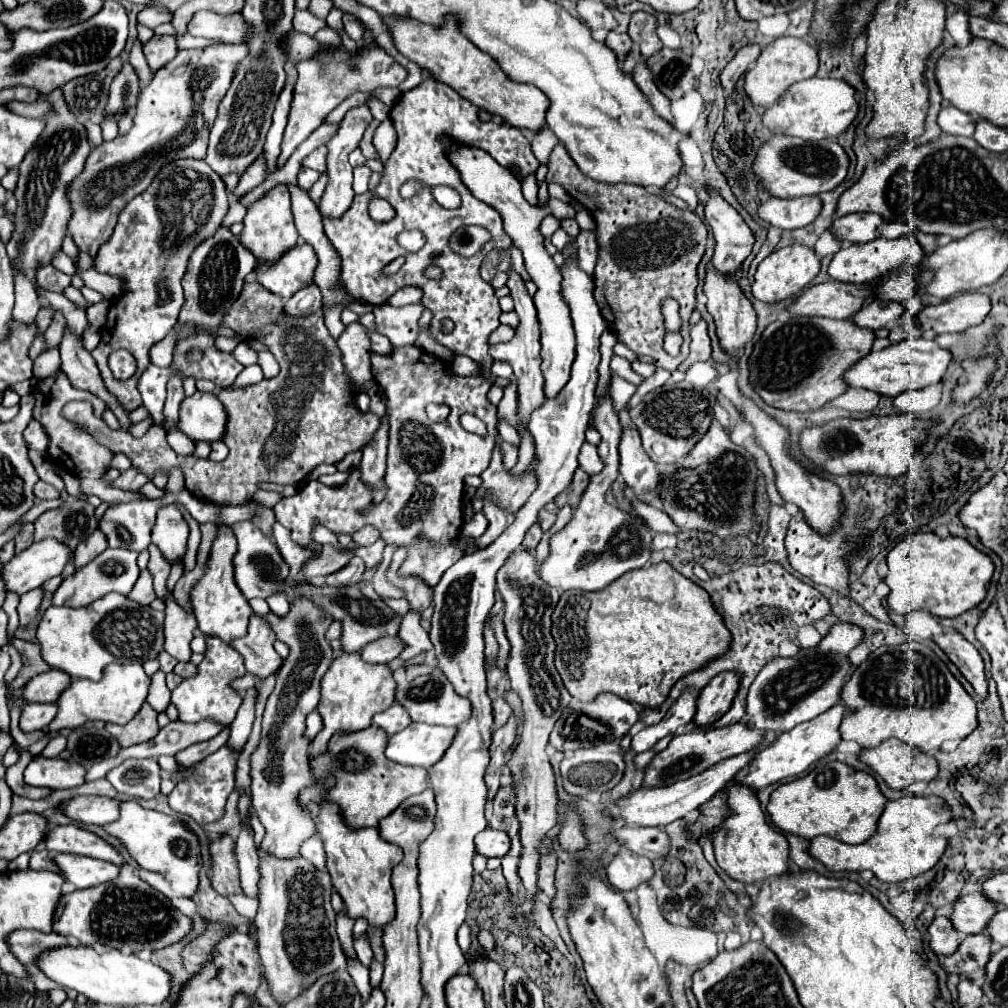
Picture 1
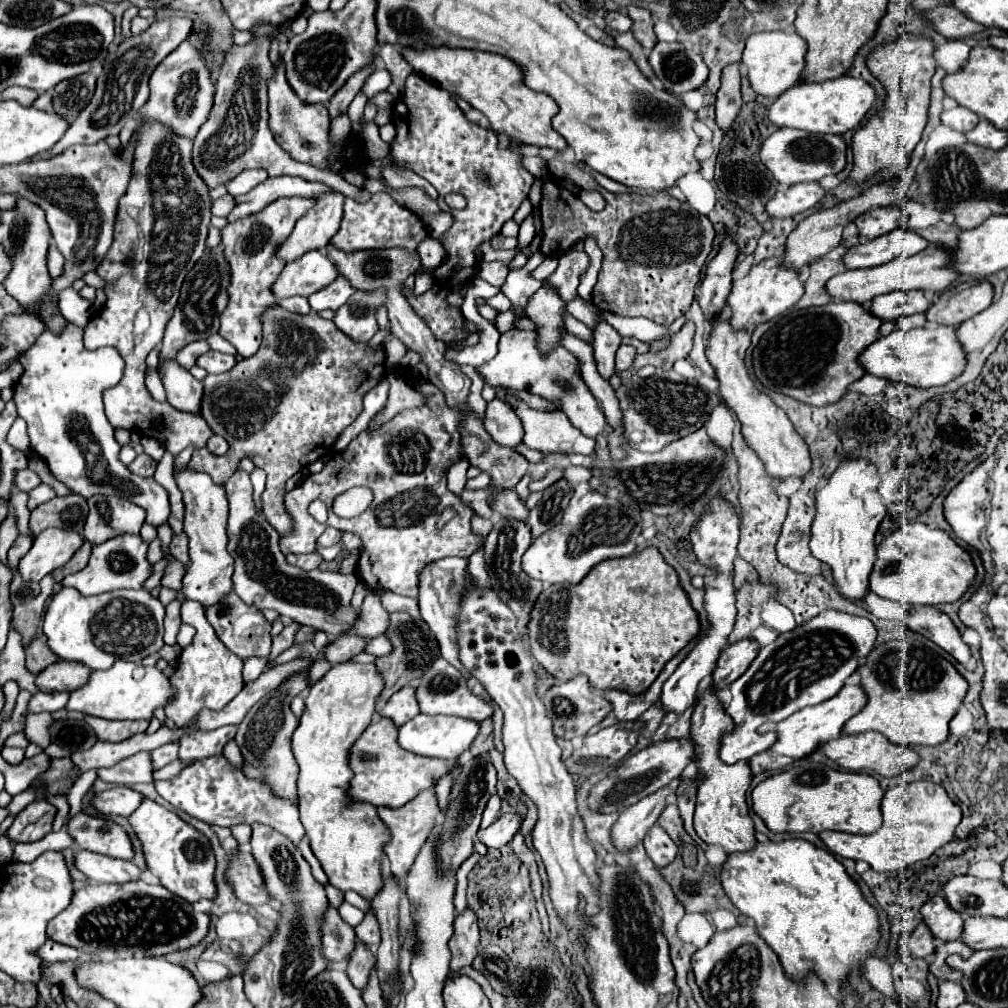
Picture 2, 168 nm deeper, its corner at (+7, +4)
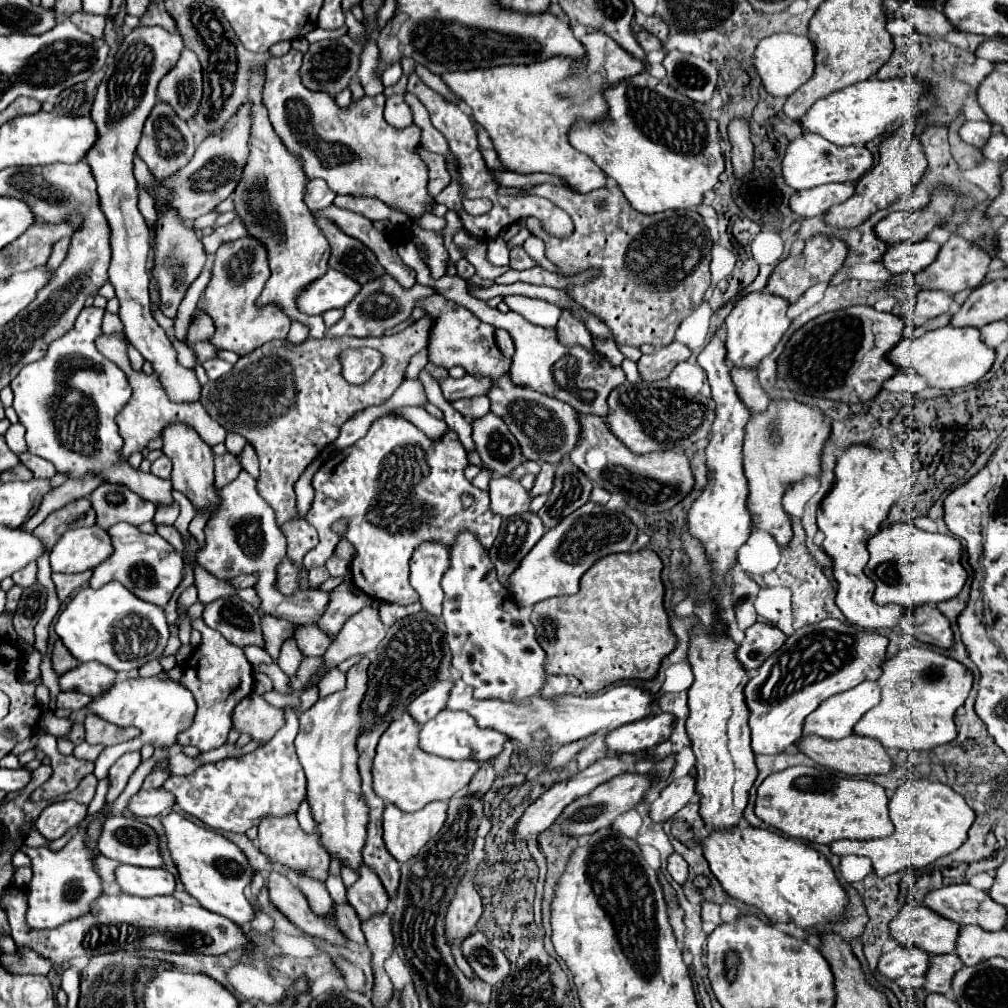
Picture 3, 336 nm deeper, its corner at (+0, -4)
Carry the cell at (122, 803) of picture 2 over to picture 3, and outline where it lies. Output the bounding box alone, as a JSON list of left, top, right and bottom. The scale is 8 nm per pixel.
[127,787,175,817]

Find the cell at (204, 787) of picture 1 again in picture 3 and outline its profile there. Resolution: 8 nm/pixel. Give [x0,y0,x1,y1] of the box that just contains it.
[179,621,253,751]

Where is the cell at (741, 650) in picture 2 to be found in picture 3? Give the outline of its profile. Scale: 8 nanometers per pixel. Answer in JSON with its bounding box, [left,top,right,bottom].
[737,621,787,671]

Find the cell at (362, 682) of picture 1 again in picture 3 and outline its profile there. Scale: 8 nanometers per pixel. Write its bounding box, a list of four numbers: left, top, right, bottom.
[295,659,369,867]

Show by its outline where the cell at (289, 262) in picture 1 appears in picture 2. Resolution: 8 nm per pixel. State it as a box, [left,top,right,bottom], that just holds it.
[270,249,338,301]

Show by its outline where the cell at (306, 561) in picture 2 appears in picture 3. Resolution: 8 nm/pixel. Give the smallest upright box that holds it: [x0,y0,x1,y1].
[277,559,297,597]

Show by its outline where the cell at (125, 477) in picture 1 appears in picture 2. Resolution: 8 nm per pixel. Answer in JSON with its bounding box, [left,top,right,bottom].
[128,455,156,477]

